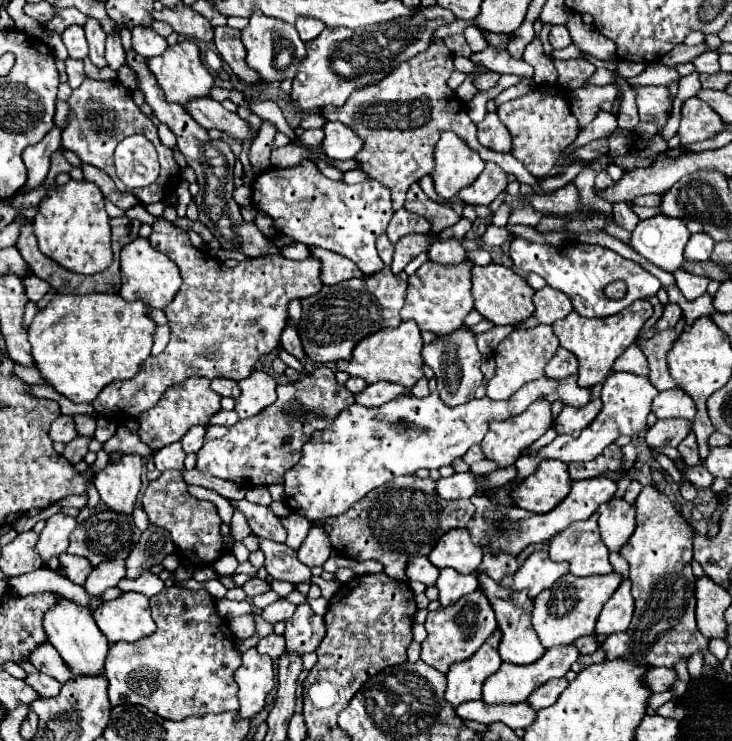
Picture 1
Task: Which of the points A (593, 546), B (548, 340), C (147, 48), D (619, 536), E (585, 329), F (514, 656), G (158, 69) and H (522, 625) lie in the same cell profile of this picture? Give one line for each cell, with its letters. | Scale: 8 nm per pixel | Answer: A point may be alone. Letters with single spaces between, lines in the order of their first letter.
A
B
C
D
E
F H
G

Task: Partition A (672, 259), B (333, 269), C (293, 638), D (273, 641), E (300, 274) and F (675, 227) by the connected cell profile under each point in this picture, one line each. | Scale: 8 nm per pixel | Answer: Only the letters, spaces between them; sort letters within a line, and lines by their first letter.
A F
B
C
D
E

